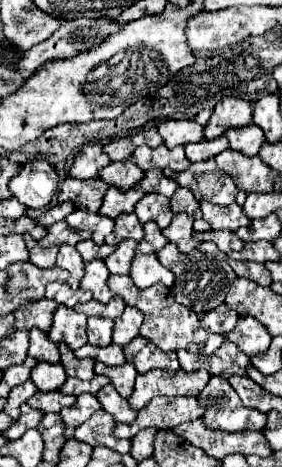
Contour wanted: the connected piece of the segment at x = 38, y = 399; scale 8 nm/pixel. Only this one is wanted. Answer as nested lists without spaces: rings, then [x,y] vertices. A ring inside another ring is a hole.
[[[37,391],[27,403],[33,409],[41,409],[43,413],[49,413],[49,411],[59,413],[63,407],[71,407],[75,403],[75,399],[77,397],[73,397],[73,395],[61,395],[59,391]]]

